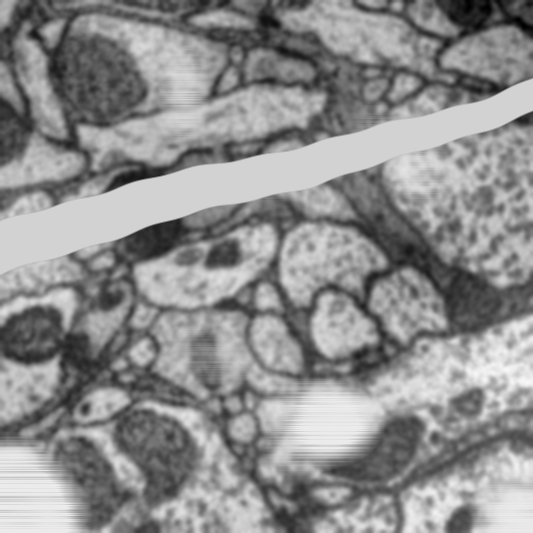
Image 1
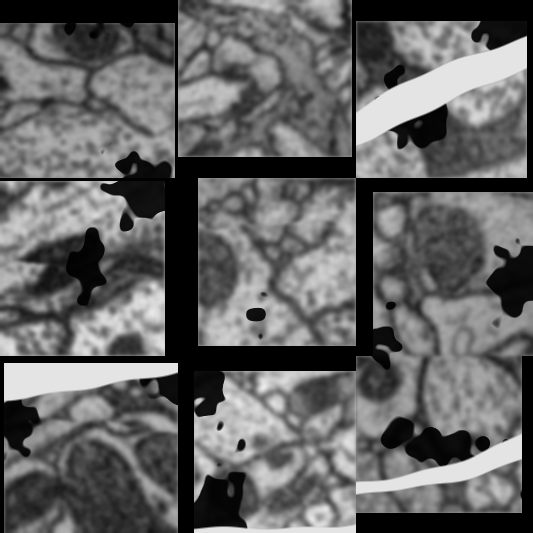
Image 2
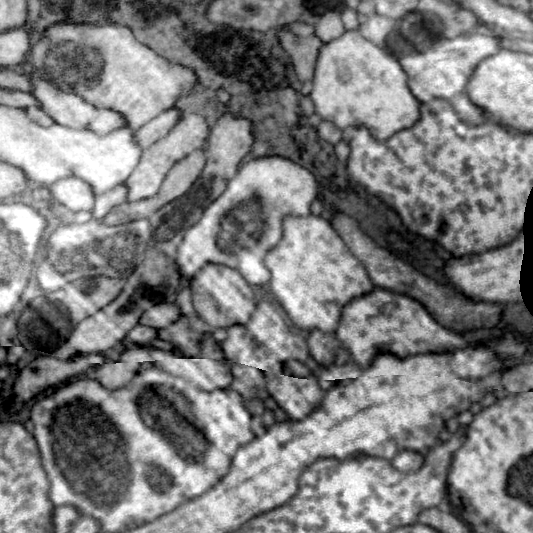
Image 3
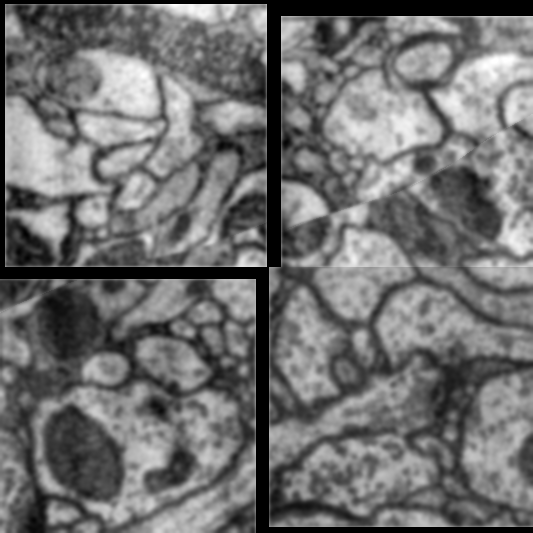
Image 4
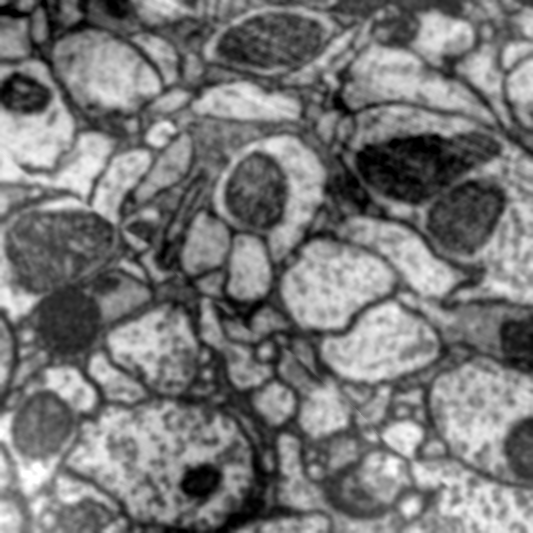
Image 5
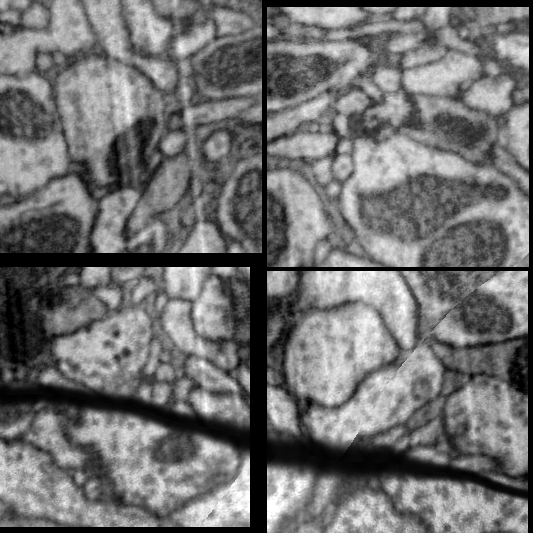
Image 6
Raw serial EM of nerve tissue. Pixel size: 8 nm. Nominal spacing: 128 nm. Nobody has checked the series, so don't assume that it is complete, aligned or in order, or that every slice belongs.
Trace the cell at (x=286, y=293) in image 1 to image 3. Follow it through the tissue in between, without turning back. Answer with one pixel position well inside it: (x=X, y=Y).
(x=313, y=276)

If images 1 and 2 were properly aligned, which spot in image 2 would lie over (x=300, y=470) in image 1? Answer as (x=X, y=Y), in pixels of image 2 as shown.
(x=335, y=281)

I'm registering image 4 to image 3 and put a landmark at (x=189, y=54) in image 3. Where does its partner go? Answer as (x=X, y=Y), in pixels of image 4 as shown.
(x=192, y=66)

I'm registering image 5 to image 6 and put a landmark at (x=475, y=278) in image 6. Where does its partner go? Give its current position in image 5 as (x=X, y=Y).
(x=477, y=233)

